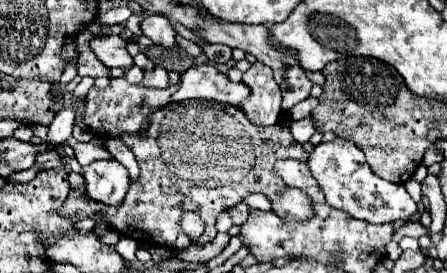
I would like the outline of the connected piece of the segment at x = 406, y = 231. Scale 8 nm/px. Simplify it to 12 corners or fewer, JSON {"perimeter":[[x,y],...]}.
{"perimeter":[[406,223],[394,233],[400,241],[404,235],[420,239],[430,235],[422,223]]}

